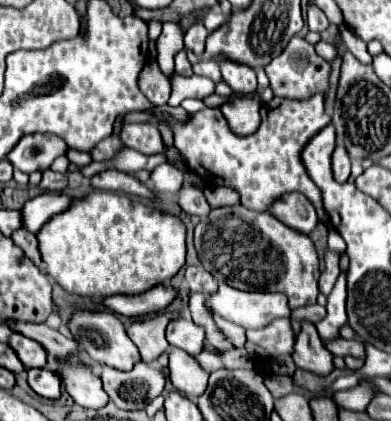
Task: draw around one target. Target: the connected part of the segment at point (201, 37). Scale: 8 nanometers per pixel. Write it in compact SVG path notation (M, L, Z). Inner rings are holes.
M194 23L194 25L186 31L186 35L184 35L184 47L190 49L192 53L196 53L196 55L200 57L202 51L204 51L204 41L206 41L208 33L210 33L210 31L208 31L202 23Z

